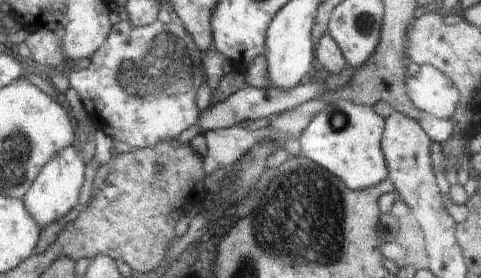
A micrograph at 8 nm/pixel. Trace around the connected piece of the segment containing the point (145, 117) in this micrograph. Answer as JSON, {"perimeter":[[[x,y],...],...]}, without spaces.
{"perimeter":[[[121,20],[113,26],[101,49],[90,57],[91,63],[84,70],[73,67],[73,61],[66,56],[62,41],[54,31],[45,28],[29,30],[25,43],[31,53],[32,61],[67,75],[70,87],[79,94],[82,109],[86,111],[87,118],[95,129],[104,131],[115,141],[123,141],[138,148],[152,148],[159,142],[175,140],[177,135],[181,135],[199,119],[201,113],[195,95],[199,85],[205,81],[203,61],[192,35],[189,35],[183,26],[174,22],[164,24],[159,20],[148,26],[136,26],[129,20]]]}

